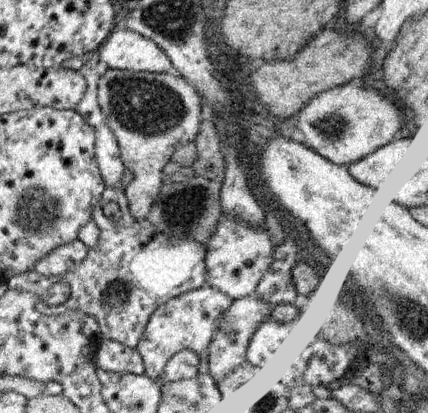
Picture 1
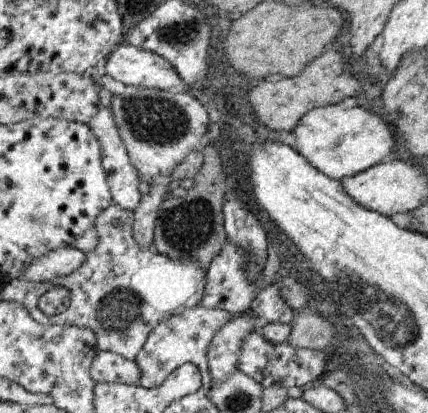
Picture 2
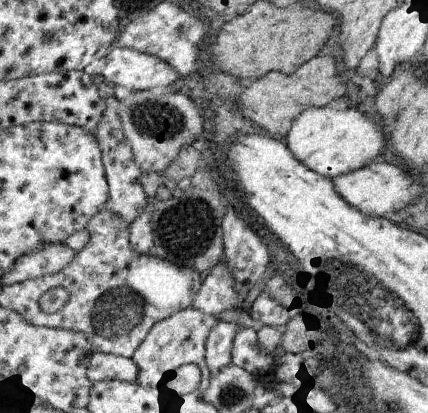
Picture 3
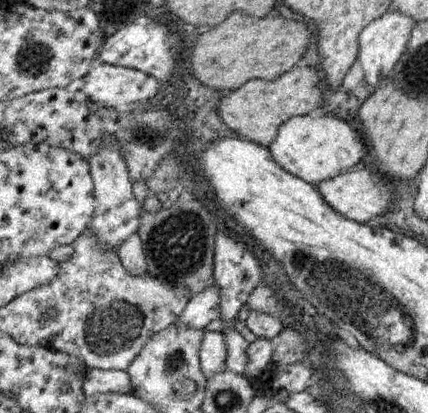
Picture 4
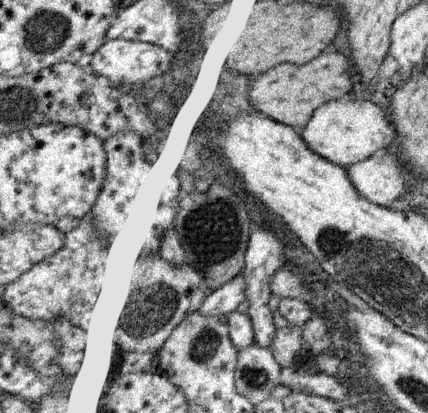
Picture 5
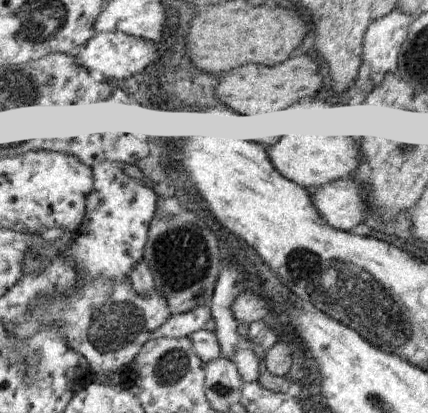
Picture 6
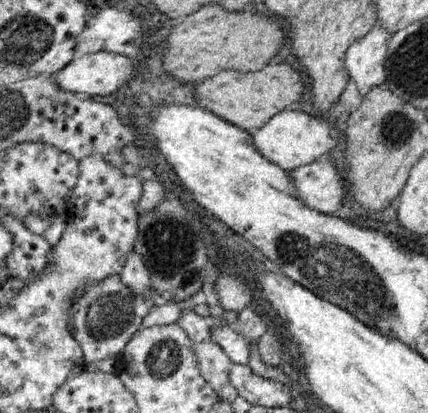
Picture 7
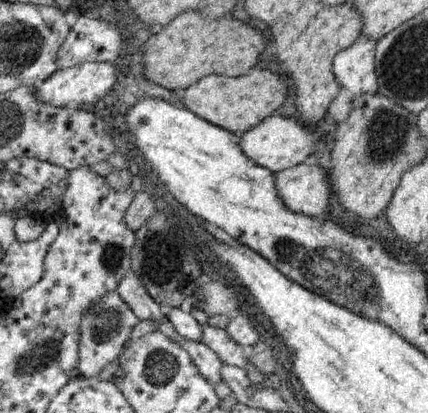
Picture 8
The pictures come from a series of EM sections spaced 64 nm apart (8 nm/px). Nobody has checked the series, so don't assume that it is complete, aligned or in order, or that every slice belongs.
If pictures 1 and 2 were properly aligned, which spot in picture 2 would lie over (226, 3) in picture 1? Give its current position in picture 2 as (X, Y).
(240, 21)

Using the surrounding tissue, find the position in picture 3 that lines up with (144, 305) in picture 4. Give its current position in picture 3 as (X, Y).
(148, 292)

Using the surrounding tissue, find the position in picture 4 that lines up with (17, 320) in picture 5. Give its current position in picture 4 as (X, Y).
(5, 348)

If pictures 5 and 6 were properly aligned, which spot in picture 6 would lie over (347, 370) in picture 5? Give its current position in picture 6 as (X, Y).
(313, 387)

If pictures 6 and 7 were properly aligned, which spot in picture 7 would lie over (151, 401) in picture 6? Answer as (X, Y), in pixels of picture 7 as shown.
(146, 390)

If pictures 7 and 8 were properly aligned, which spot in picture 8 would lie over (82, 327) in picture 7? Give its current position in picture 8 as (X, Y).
(79, 335)

